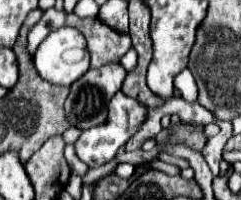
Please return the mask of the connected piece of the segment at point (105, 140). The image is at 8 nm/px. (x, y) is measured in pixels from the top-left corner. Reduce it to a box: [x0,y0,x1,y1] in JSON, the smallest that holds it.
[75,91,145,167]

